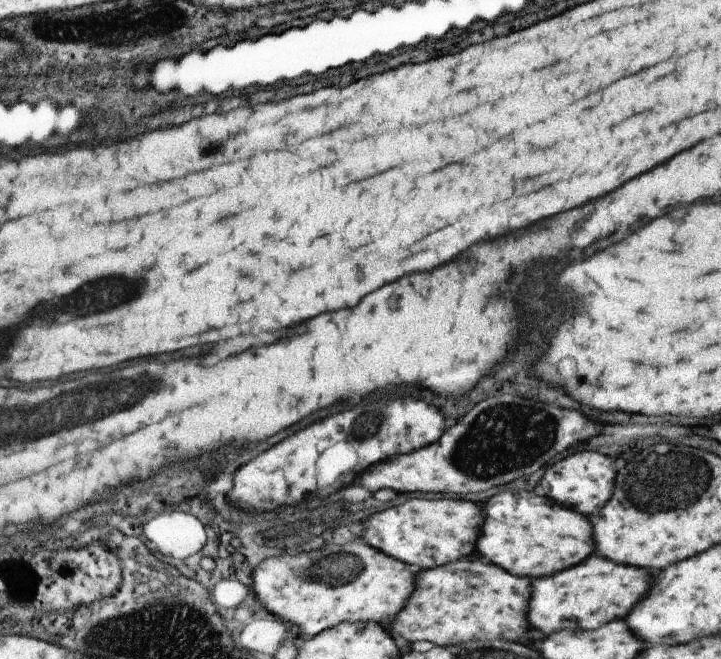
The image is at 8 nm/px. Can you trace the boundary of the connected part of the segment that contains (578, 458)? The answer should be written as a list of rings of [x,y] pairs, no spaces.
[[[578,452],[548,468],[542,482],[548,484],[548,496],[552,500],[560,502],[562,506],[572,506],[574,510],[580,510],[580,514],[588,516],[594,510],[600,510],[610,500],[614,490],[614,478],[616,462],[612,458],[598,452]]]

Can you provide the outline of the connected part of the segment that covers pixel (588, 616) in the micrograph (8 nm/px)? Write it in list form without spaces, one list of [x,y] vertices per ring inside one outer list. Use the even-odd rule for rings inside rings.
[[[592,556],[582,564],[560,574],[532,580],[532,598],[528,606],[528,622],[550,634],[556,630],[594,630],[612,620],[625,619],[630,610],[648,594],[652,582],[650,572]]]

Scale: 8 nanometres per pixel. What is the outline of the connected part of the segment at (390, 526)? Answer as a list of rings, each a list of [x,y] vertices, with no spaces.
[[[440,498],[440,500],[408,499],[404,504],[383,510],[366,520],[365,531],[360,538],[384,554],[401,560],[405,566],[408,565],[410,568],[424,571],[472,554],[472,550],[476,548],[476,540],[480,538],[482,524],[484,524],[484,510],[474,502],[452,500],[452,498]]]

